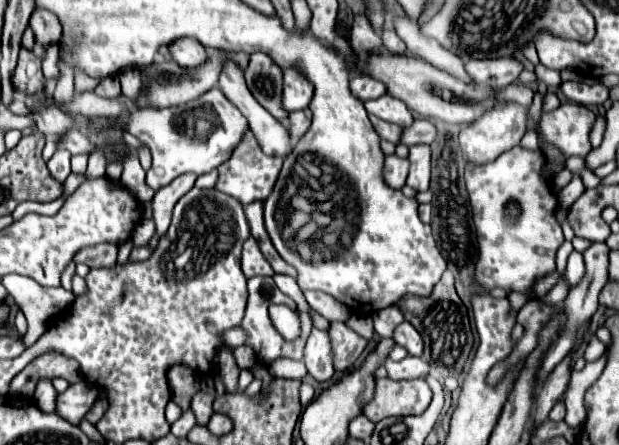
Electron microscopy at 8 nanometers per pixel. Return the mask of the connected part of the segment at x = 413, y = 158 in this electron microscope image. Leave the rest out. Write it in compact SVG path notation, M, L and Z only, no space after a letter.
M414 145L410 147L410 173L408 173L408 185L412 189L426 191L430 187L430 171L432 171L432 149L428 145Z

